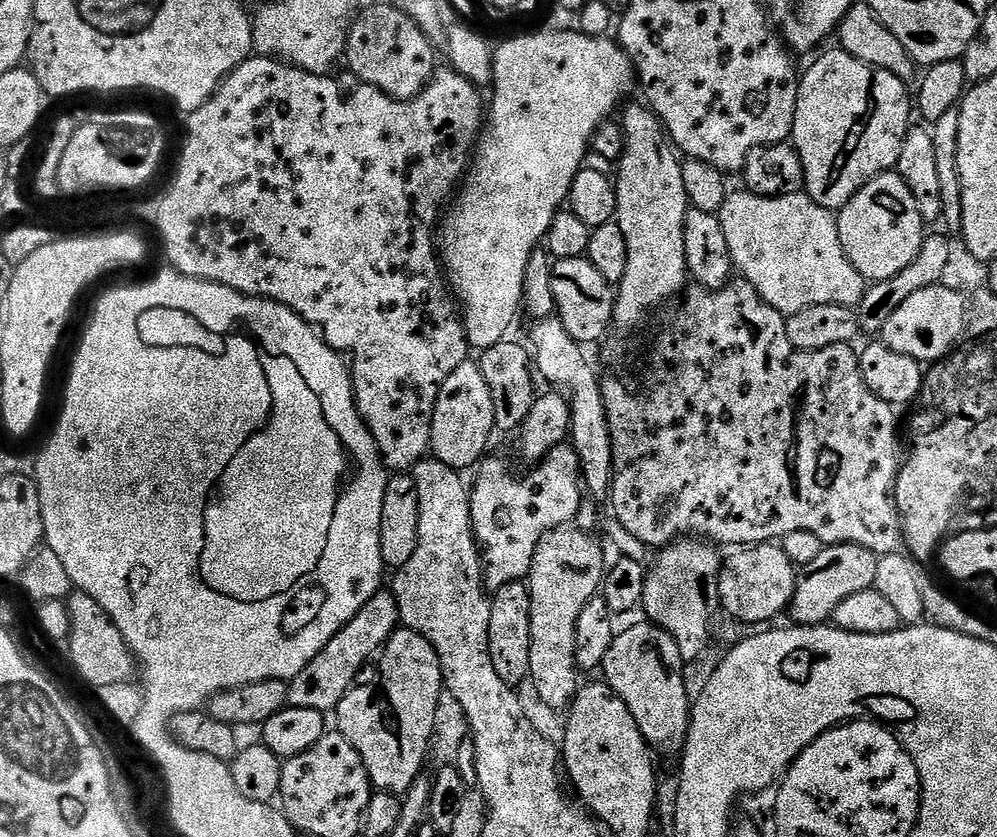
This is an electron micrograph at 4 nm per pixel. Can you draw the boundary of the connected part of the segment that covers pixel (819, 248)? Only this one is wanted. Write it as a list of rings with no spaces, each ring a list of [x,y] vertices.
[[[741,190],[727,197],[718,213],[722,234],[726,234],[726,246],[735,271],[741,272],[749,288],[772,309],[785,318],[791,318],[809,308],[822,304],[837,304],[851,309],[864,299],[866,281],[844,253],[840,241],[837,217],[827,208],[819,208],[806,194],[794,196],[754,196]]]

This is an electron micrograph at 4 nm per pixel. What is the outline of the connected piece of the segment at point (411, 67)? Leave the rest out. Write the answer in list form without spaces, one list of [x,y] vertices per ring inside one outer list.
[[[380,2],[366,10],[362,20],[357,19],[351,25],[347,40],[346,59],[351,72],[364,80],[365,85],[392,96],[417,97],[434,74],[431,39],[408,16],[400,13],[395,3]]]

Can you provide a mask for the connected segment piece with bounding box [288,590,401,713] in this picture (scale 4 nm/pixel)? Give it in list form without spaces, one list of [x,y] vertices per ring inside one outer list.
[[[387,590],[377,592],[375,598],[366,602],[360,613],[344,625],[338,634],[334,634],[328,645],[294,677],[288,690],[288,704],[294,708],[313,708],[323,713],[327,713],[328,708],[339,709],[340,700],[357,683],[356,675],[363,670],[364,663],[383,649],[400,623],[396,596]]]

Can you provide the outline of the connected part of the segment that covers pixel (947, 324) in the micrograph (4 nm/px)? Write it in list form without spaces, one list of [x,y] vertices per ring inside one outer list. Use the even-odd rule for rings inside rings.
[[[940,284],[919,288],[910,294],[883,324],[882,342],[898,354],[914,358],[924,366],[932,366],[945,359],[957,347],[956,339],[963,337],[966,323],[963,311],[958,311],[948,302],[947,294]]]

